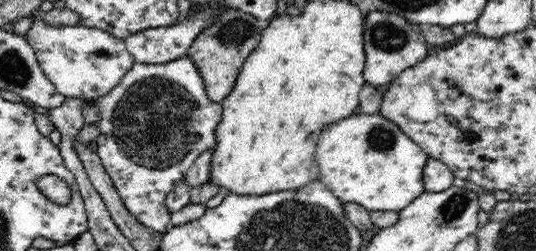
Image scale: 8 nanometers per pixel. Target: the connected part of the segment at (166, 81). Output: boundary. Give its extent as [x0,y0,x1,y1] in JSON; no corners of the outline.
[96,55,222,232]

